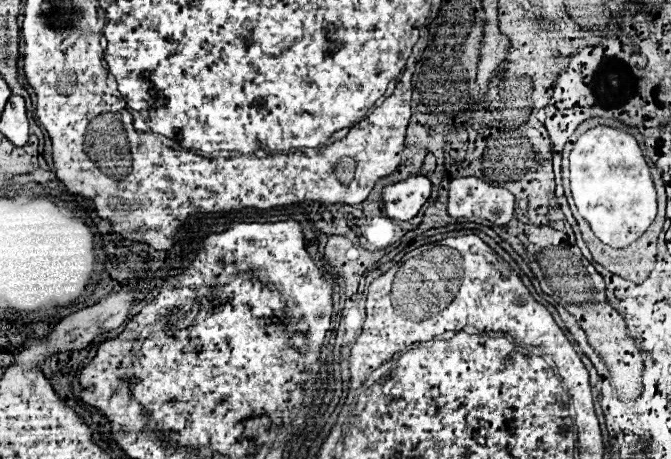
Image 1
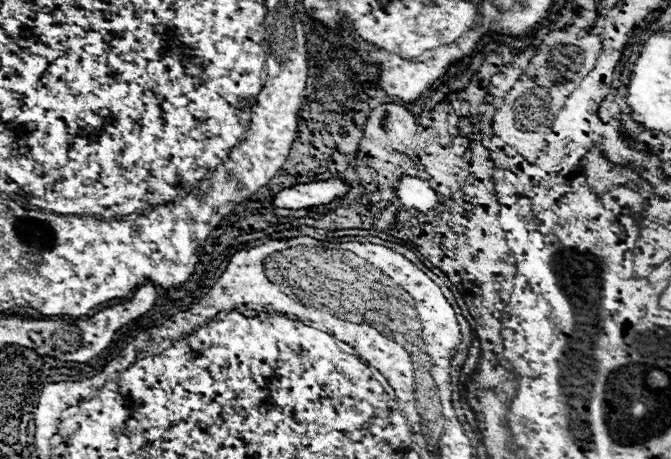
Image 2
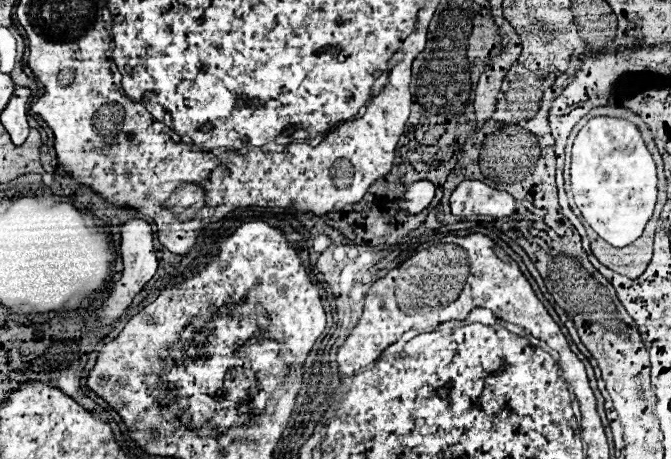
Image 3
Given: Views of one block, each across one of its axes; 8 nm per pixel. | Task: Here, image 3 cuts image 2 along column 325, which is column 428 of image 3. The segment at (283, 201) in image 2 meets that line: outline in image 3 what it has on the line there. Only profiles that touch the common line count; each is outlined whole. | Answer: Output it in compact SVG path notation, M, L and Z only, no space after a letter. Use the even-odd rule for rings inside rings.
M418 180L404 192L404 200L400 202L400 206L406 208L410 214L418 214L424 208L428 208L428 204L434 200L434 192L436 186L432 182Z

